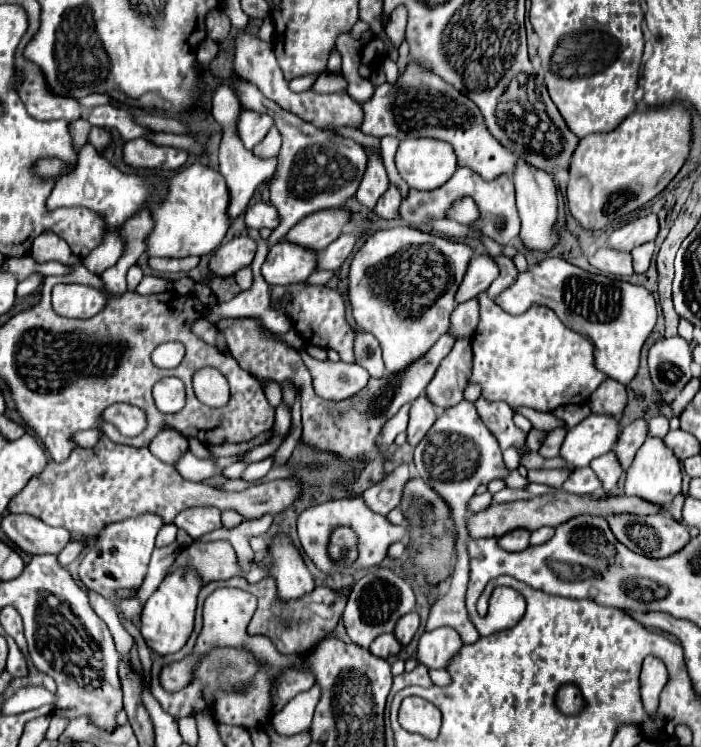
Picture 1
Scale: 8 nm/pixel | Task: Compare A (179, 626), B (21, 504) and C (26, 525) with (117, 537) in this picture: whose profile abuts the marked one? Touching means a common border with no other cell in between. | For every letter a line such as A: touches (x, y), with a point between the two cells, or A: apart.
A: touches (140, 615)
B: touches (129, 518)
C: apart

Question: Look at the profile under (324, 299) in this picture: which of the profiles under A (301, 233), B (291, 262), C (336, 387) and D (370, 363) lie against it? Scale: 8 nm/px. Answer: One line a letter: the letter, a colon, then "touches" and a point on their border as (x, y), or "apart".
A: apart
B: touches (287, 285)
C: touches (346, 361)
D: touches (353, 344)

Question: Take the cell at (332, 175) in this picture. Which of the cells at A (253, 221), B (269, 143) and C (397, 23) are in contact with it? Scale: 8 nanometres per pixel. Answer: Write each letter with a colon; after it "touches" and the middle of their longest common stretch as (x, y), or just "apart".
A: touches (277, 213)
B: touches (281, 140)
C: apart

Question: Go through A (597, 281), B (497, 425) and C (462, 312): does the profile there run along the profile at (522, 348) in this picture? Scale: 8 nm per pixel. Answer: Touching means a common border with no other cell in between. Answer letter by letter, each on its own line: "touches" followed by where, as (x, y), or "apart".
A: touches (563, 323)
B: touches (498, 400)
C: touches (478, 318)

